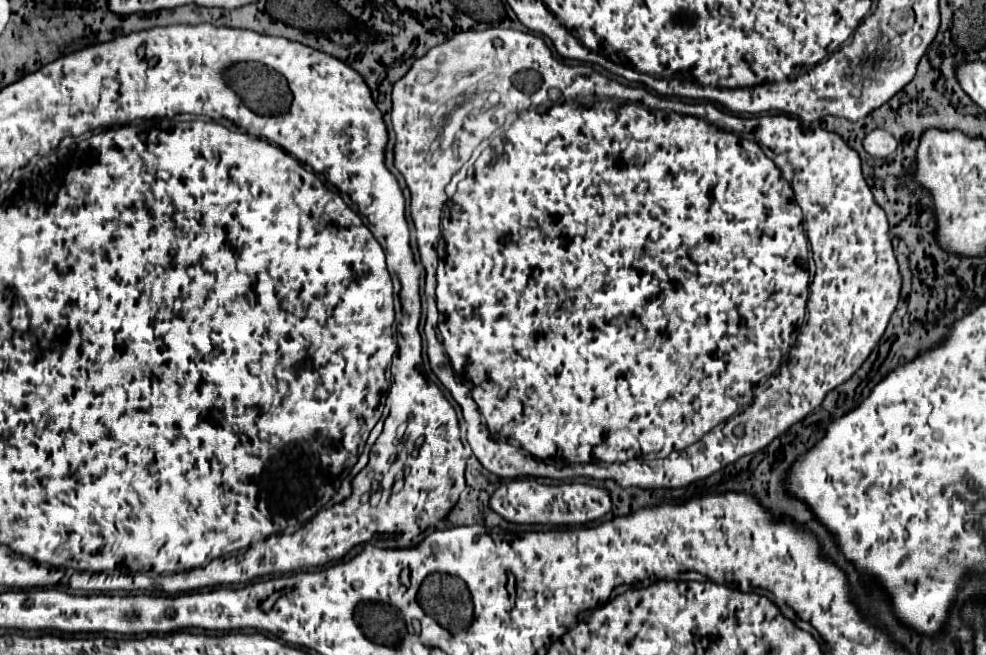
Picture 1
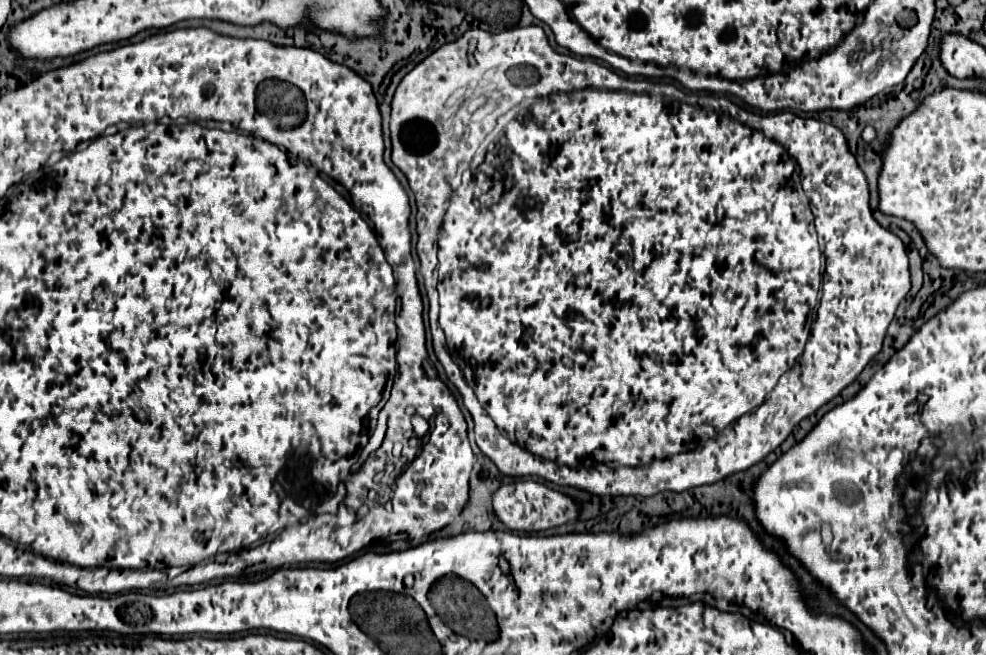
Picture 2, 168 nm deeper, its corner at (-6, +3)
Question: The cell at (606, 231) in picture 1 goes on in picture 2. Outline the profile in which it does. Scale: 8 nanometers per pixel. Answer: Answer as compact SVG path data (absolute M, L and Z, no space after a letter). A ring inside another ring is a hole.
M532 25L532 27L522 27L522 29L506 29L506 31L502 31L502 33L488 33L488 31L480 31L480 29L470 29L470 31L466 31L466 33L464 33L464 35L462 35L462 37L460 37L460 39L456 39L456 41L454 41L454 43L446 43L446 45L442 45L442 47L440 47L440 49L438 49L438 51L434 51L434 53L432 53L432 55L428 55L428 57L426 57L426 59L424 59L424 61L422 61L422 63L418 63L418 65L416 65L416 67L414 67L414 69L412 69L412 71L410 71L410 73L408 73L408 75L406 75L406 77L404 77L404 79L402 79L402 81L400 81L400 85L398 85L398 89L396 89L396 93L394 93L394 99L392 99L392 119L390 119L390 133L392 133L392 161L394 161L394 165L396 165L396 167L398 167L398 169L400 169L400 171L402 171L402 173L404 173L404 175L406 175L406 179L408 179L408 183L410 183L410 189L412 189L412 191L414 191L414 197L416 197L416 207L418 207L418 213L416 213L416 231L418 231L418 243L416 243L416 251L418 251L418 257L420 257L420 273L422 273L422 277L424 277L424 287L426 287L426 293L428 293L428 299L430 299L430 331L432 331L432 345L434 345L434 353L436 353L436 357L438 357L438 361L440 361L440 363L442 363L442 367L444 367L444 371L446 371L446 375L448 375L448 379L450 379L450 381L452 381L452 383L454 383L454 387L456 387L456 389L458 389L458 391L460 391L460 395L462 395L462 399L464 399L464 407L466 407L466 409L468 409L468 411L470 411L470 415L472 415L472 419L474 419L474 423L476 423L476 427L474 427L474 435L476 435L476 443L478 443L478 447L480 447L480 449L482 449L482 453L484 453L484 455L486 455L486 457L490 457L490 459L492 459L492 461L494 461L494 463L496 463L496 467L498 467L498 469L500 469L500 471L502 471L502 473L504 473L504 475L510 475L510 477L530 477L530 475L536 475L536 477L542 477L542 479L546 479L546 481L552 481L552 483L558 483L558 485L570 485L570 487L576 487L576 489L582 489L582 491L586 491L586 493L590 493L590 495L598 495L598 497L604 497L604 495L612 495L612 497L616 497L616 495L642 495L642 497L652 497L652 495L656 495L656 493L660 493L660 491L678 491L678 493L680 493L680 491L686 491L686 489L692 489L692 487L700 487L700 485L710 485L710 483L716 483L716 481L720 481L720 479L724 479L724 477L728 477L728 475L732 475L732 473L738 473L738 471L746 471L746 469L748 469L748 467L752 467L752 465L756 465L756 463L758 463L758 461L762 461L762 459L764 459L764 457L766 457L766 455L768 455L768 453L770 453L770 451L774 451L774 449L776 449L776 447L778 447L778 445L780 445L780 443L784 443L784 441L786 441L786 437L788 437L788 435L790 435L790 433L792 433L792 429L794 429L794 427L796 427L796 425L798 425L798 423L800 423L800 421L802 421L802 419L804 419L804 417L808 417L808 415L810 415L810 413L814 413L814 411L816 411L816 409L820 409L820 407L822 407L822 405L824 405L824 403L828 403L828 401L830 401L830 399L834 399L834 397L836 397L836 395L838 395L838 393L840 393L840 391L842 391L842 389L844 389L844 387L848 387L848 385L850 385L850 383L852 383L852 381L854 381L854 379L856 379L856 377L858 377L858 375L860 375L860 371L862 371L862 369L864 369L864 367L866 367L866 365L868 365L868 361L870 361L870 359L872 359L872 357L874 357L874 355L876 355L876 353L878 353L878 351L880 351L880 349L882 349L882 341L884 341L884 335L886 335L886 329L888 329L888 325L890 325L890 321L892 321L892 319L894 319L894 313L896 313L896 307L898 307L898 303L900 303L900 301L902 301L902 299L904 299L904 297L906 297L906 293L908 293L908 291L910 291L910 271L908 271L908 255L906 255L906 247L904 247L904 243L902 243L902 241L900 241L900 239L898 239L898 237L896 237L896 235L892 235L892 233L890 233L890 231L888 231L888 229L884 229L884 227L880 227L880 225L878 225L878 223L876 223L876 219L874 219L874 217L872 217L872 211L870 211L870 205L868 205L868 183L866 183L866 177L864 177L864 173L862 173L862 171L860 171L860 167L858 167L858 163L856 163L856 159L854 159L854 155L852 155L852 153L850 153L850 151L848 151L848 143L846 143L846 139L844 139L844 135L842 135L842 131L840 131L840 129L836 129L836 127L834 127L834 125L830 125L830 123L824 123L824 121L818 121L818 119L812 119L812 117L808 117L808 119L804 119L804 117L798 117L798 115L794 115L794 113L790 113L790 111L780 111L780 113L772 113L772 115L766 115L766 113L760 113L760 115L758 115L758 113L752 113L752 111L748 111L748 109L742 109L742 107L738 107L738 105L736 105L736 103L732 103L732 101L728 101L728 99L722 99L722 96L718 96L718 95L704 95L704 99L700 99L700 105L692 105L692 103L686 103L686 95L694 95L694 93L684 93L684 91L680 91L680 99L678 99L678 97L670 97L670 95L676 95L676 87L674 87L674 85L664 85L664 83L654 83L654 81L646 81L646 79L644 79L644 81L634 81L634 79L624 79L624 77L622 77L622 79L620 79L620 75L616 75L616 73L614 73L614 71L610 71L610 69L608 69L608 67L602 67L602 65L598 65L598 63L594 63L594 61L590 61L590 59L574 59L574 57L570 57L570 55L560 55L560 53L556 53L556 51L554 51L554 49L552 49L552 47L550 47L550 43L548 43L548 39L546 39L546 33L544 33L544 29L542 29L542 27L536 27L536 25ZM586 87L592 87L592 89L586 89ZM594 87L600 87L600 89L624 89L624 91L600 91L600 89L594 89ZM574 89L586 89L586 91L574 91ZM552 91L566 91L566 93L552 93ZM632 91L660 91L660 95L658 95L658 93L632 93ZM550 93L552 93L552 95L550 95ZM544 95L548 95L548 97L544 97ZM539 97L544 97L544 98L539 98ZM720 111L722 111L722 113L724 113L724 115L720 115ZM728 115L730 115L730 117L732 117L732 119L728 119ZM496 119L498 119L498 120L497 120L497 122L496 122ZM736 121L740 121L740 123L736 123ZM744 123L746 123L746 125L748 125L748 127L744 127ZM494 125L495 125L495 127L494 127ZM492 127L494 127L494 129L492 129ZM762 131L764 131L764 133L762 133ZM486 133L488 133L488 134L487 134L487 136L486 136ZM766 135L768 135L768 137L766 137ZM774 139L776 139L776 141L778 141L778 143L776 143L776 141L774 141ZM780 145L784 145L784 147L780 147ZM784 149L786 149L786 151L784 151ZM474 153L475 153L475 154L474 154ZM472 155L474 155L474 156L473 156L473 158L472 158L472 159L471 159L471 160L470 160L470 161L468 161L468 157L472 157ZM788 155L790 155L790 157L792 157L792 159L790 159L790 157L788 157ZM620 157L622 157L622 159L620 159ZM564 159L568 159L568 161L564 161ZM460 161L464 161L464 162L461 162L461 163L460 163ZM475 161L478 161L478 163L477 163L477 162L475 162ZM570 161L572 161L572 163L570 163ZM612 161L614 161L614 163L612 163ZM616 161L618 161L618 163L616 163ZM792 161L796 161L796 163L792 163ZM458 163L460 163L460 164L459 164L459 165L458 165ZM471 163L472 163L472 165L471 165ZM796 165L798 165L798 167L800 167L800 169L798 169L798 167L796 167ZM456 167L458 167L458 169L457 169L457 171L456 171ZM469 168L470 168L470 169L469 169ZM466 170L468 170L468 171L466 171ZM465 171L466 171L466 173L464 173L464 177L462 177L462 175L463 175L463 172L465 172ZM454 173L456 173L456 174L455 174L455 175L454 175ZM678 173L680 173L680 175L682 175L682 177L680 177L680 179L678 179ZM452 175L454 175L454 176L453 176L453 177L452 177ZM650 175L652 175L652 177L650 177ZM448 177L450 177L450 178L448 178ZM648 177L650 177L650 179L648 179ZM800 177L802 177L802 183L804 183L804 189L802 189L802 183L800 183ZM461 179L462 179L462 180L461 180ZM658 179L662 179L662 181L658 181ZM461 182L462 182L462 185L461 185ZM448 183L449 183L449 185L448 185ZM459 186L460 186L460 187L459 187ZM450 187L451 187L451 189L450 189ZM532 187L534 187L534 189L532 189ZM457 188L458 188L458 189L457 189ZM528 189L530 189L530 191L532 191L532 193L530 193L530 191L528 191ZM706 189L708 189L708 191L706 191ZM455 190L456 190L456 191L455 191ZM804 191L808 191L808 195L806 195L806 193L804 193ZM453 192L454 192L454 193L453 193ZM451 195L452 195L452 197L451 197ZM808 197L810 197L810 199L808 199ZM448 199L450 199L450 200L449 200L449 203L450 203L450 205L449 205L449 203L448 203ZM516 199L520 199L520 201L516 201ZM810 205L811 205L811 207L812 207L812 208L811 208L811 209L810 209ZM447 207L448 207L448 209L447 209ZM812 212L813 212L813 214L814 214L814 215L816 215L816 227L814 227L814 215L812 215ZM500 213L502 213L502 215L504 215L504 217L500 217ZM460 215L462 215L462 217L460 217ZM442 217L444 217L444 219L442 219ZM502 219L504 219L504 221L502 221ZM502 223L504 223L504 225L502 225ZM440 225L442 225L442 227L440 227ZM438 229L440 229L440 235L438 235ZM816 231L818 231L818 235L820 235L820 247L819 247L819 243L818 243L818 235L817 235L817 232L816 232ZM724 235L728 235L728 237L726 237L726 239L724 239ZM436 239L438 239L438 243L436 243ZM504 243L506 243L506 245L504 245ZM436 251L438 251L438 259L436 259ZM820 251L824 251L824 259L826 259L826 269L824 269L824 283L822 283L822 275L821 275L821 268L822 268L822 262L823 262L823 254L822 254L822 253L820 253ZM438 261L440 261L440 265L438 265ZM436 267L438 267L438 273L436 273ZM486 273L488 273L488 275L486 275ZM436 277L438 277L438 291L436 291ZM820 287L822 287L822 299L820 299L820 305L818 305L818 302L819 302L819 293L820 293ZM438 295L440 295L440 325L438 325ZM817 305L818 305L818 311L816 311L816 323L812 323L812 319L814 319L814 307L816 307L816 306L817 306ZM670 315L672 315L672 317L670 317ZM811 325L812 325L812 335L810 335L810 326L811 326ZM440 327L444 327L444 331L442 331L442 329L440 329ZM444 333L446 333L446 335L448 335L448 349L446 349L446 341L444 341ZM808 335L810 335L810 337L808 337ZM806 339L808 339L808 343L806 343ZM804 343L806 343L806 347L804 347ZM448 351L450 351L450 355L452 355L452 357L450 357L450 355L448 355ZM802 351L804 351L804 353L802 353ZM798 355L800 355L800 359L798 359ZM452 359L456 359L456 365L458 365L458 367L460 367L460 371L464 371L464 375L468 375L468 383L472 383L472 387L476 387L476 395L474 395L474 391L472 391L472 387L470 387L470 385L468 385L468 383L466 383L466 379L464 379L464 375L462 375L462 373L460 373L460 371L458 371L458 367L456 367L456 365L454 365L454 361L452 361ZM796 359L798 359L798 365L796 365L796 367L792 367L792 363L794 363L794 361L796 361ZM572 363L574 363L574 365L572 365ZM790 367L792 367L792 371L788 371L788 369L790 369ZM786 371L788 371L788 375L784 375L784 373L786 373ZM782 375L784 375L784 377L782 377ZM778 379L780 379L780 383L778 383ZM476 397L478 397L478 399L480 399L480 403L478 403L478 399L476 399ZM480 405L482 405L482 407L484 407L484 409L486 409L486 411L488 411L488 413L486 413L486 411L484 411L484 409L482 409L482 407L480 407ZM490 417L492 417L492 419L490 419ZM500 431L504 431L504 435L508 435L508 437L504 437L504 435L502 435L502 433L500 433ZM510 439L512 439L512 441L510 441ZM518 443L520 443L520 445L518 445ZM700 443L702 443L702 445L700 445ZM526 447L528 447L528 449L526 449ZM668 455L670 455L670 457L668 457Z

